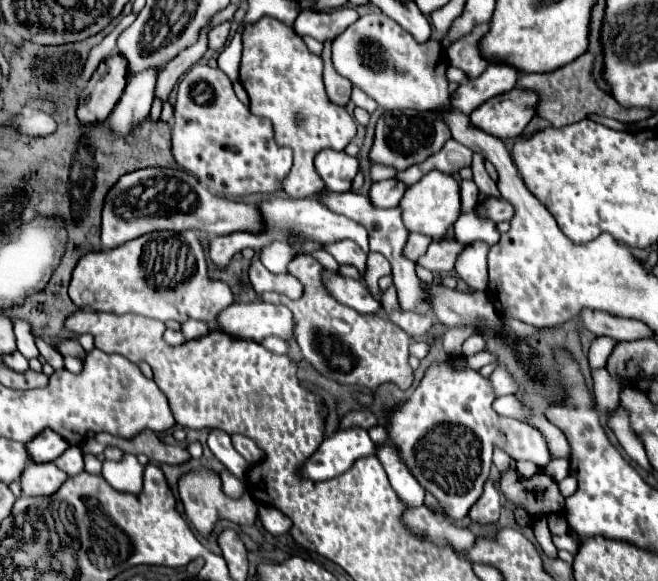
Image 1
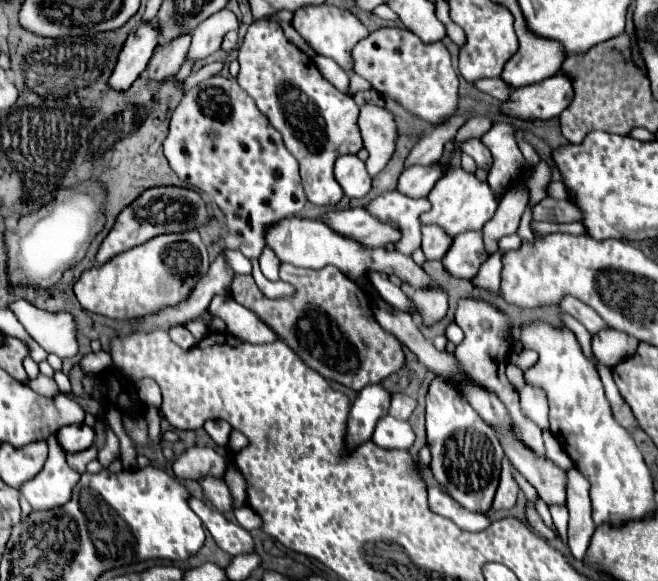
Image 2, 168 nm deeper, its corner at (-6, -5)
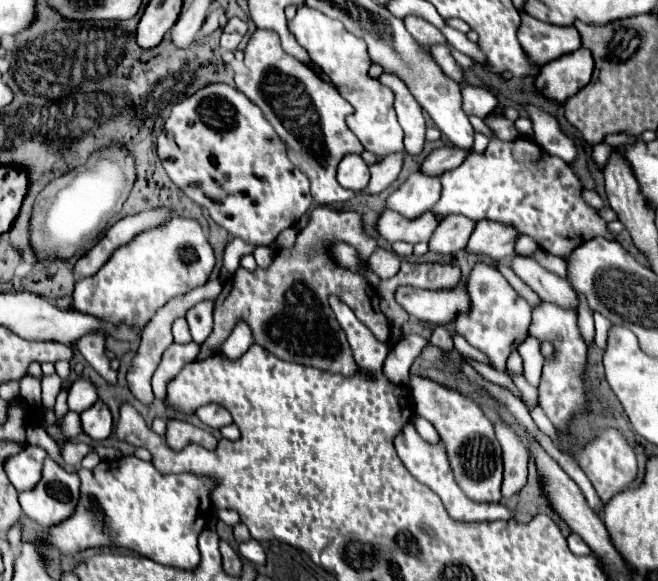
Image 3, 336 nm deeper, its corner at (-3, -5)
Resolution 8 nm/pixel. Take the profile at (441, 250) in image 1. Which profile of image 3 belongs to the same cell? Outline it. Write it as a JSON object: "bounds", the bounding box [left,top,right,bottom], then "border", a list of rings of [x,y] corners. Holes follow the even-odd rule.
{"bounds":[468,220,520,260],"border":[[[480,220],[468,240],[468,250],[474,254],[484,254],[494,260],[504,260],[514,254],[514,242],[520,236],[510,224],[496,224],[490,220]]]}

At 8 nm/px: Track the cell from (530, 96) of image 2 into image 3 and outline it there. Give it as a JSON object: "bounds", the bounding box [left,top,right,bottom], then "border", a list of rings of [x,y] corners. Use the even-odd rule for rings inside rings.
{"bounds":[536,48,592,102],"border":[[[578,48],[576,52],[564,54],[562,60],[544,64],[536,76],[536,88],[542,90],[548,98],[564,102],[588,84],[592,70],[592,54],[588,54],[586,48]]]}

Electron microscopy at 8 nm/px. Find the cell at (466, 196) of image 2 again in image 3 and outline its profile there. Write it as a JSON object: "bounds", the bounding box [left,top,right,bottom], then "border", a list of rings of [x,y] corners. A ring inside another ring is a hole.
{"bounds":[432,136,618,260],"border":[[[524,136],[512,142],[492,138],[482,154],[472,152],[458,168],[444,172],[442,186],[442,198],[432,212],[444,216],[464,214],[472,220],[486,218],[512,224],[520,232],[532,236],[542,250],[562,260],[568,260],[578,246],[596,236],[608,240],[618,238],[608,230],[608,222],[600,218],[598,210],[584,202],[582,182],[572,168]]]}

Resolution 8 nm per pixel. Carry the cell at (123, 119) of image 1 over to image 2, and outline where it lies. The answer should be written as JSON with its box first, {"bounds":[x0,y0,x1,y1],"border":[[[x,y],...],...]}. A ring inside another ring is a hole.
{"bounds":[147,34,191,84],"border":[[[185,34],[177,40],[173,40],[171,44],[167,44],[165,48],[157,48],[147,66],[147,82],[161,84],[163,78],[167,80],[167,78],[175,76],[179,72],[181,64],[185,62],[189,44],[191,44],[191,34]]]}

